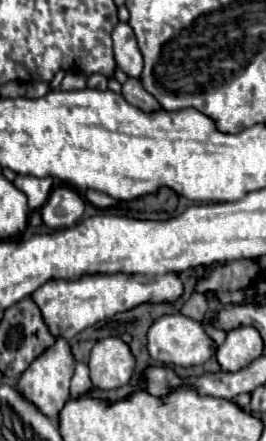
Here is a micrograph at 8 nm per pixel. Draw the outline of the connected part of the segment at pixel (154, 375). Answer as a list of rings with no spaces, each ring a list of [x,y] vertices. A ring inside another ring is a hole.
[[[153,367],[145,371],[145,381],[147,381],[147,391],[151,395],[167,395],[171,389],[179,385],[179,377],[167,369],[167,367]]]

